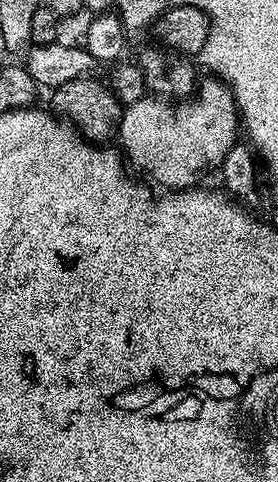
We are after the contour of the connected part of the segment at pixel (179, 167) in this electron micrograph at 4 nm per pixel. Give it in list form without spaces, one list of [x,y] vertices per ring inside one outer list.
[[[217,77],[200,80],[192,99],[184,103],[164,103],[157,95],[146,95],[128,105],[119,121],[118,141],[128,164],[147,173],[167,191],[178,191],[194,186],[201,173],[220,168],[232,147],[238,142],[237,129],[241,127],[241,115],[235,96],[227,83]]]

